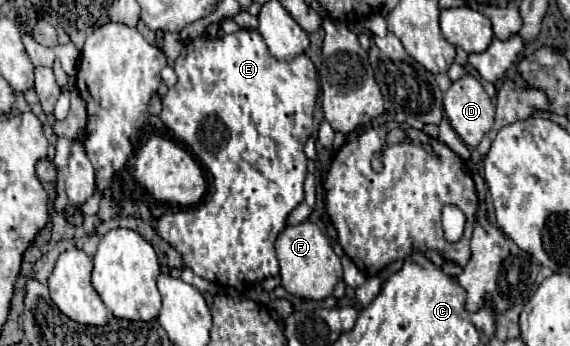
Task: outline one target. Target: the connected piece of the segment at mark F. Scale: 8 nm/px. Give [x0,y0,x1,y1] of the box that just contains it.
[276,220,342,300]

